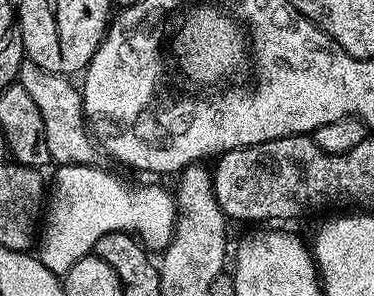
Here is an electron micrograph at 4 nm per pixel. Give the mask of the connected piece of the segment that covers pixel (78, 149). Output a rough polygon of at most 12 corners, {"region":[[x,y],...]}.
{"region":[[29,59],[17,84],[44,119],[58,163],[88,165],[96,145],[69,76]]}

